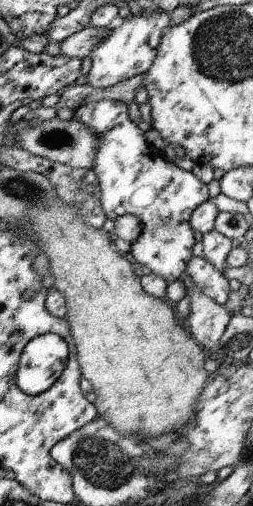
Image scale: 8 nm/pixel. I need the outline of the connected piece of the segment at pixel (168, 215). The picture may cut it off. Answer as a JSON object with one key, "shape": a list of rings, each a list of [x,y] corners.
{"shape":[[[103,98],[96,102],[86,103],[74,110],[73,118],[98,134],[92,167],[102,189],[100,200],[103,211],[111,219],[118,219],[127,214],[138,217],[141,222],[141,233],[130,245],[130,259],[135,265],[145,267],[146,271],[164,277],[167,283],[183,279],[187,262],[193,257],[192,247],[195,244],[193,229],[190,226],[190,215],[197,204],[209,199],[208,185],[201,182],[191,171],[179,168],[156,148],[147,144],[143,130],[129,118],[125,102]]]}

